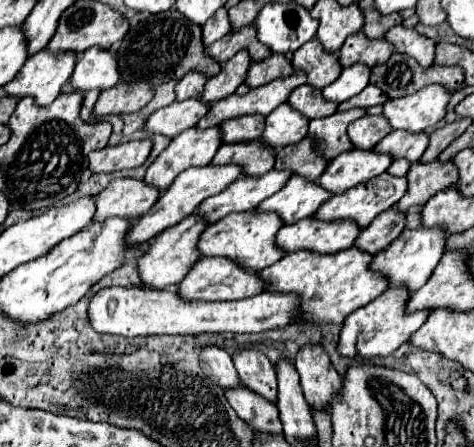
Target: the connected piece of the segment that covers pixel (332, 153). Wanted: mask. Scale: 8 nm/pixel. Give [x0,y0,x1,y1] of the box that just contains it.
[307,108,365,162]

